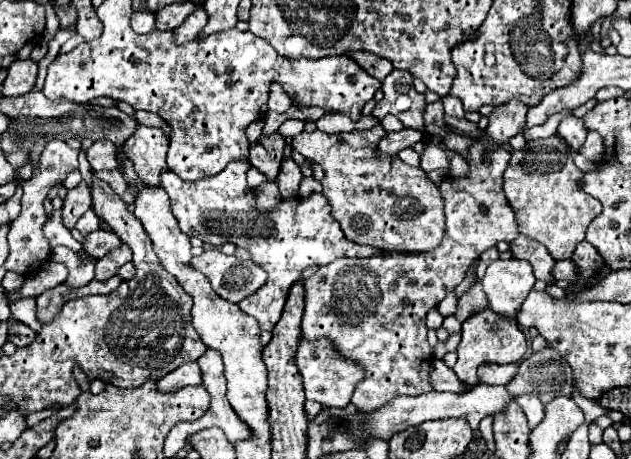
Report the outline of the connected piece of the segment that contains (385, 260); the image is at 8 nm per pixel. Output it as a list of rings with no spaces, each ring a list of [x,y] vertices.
[[[480,139],[474,141],[470,145],[470,153],[466,153],[466,161],[470,165],[470,173],[464,175],[464,177],[452,177],[448,175],[440,185],[440,195],[444,199],[444,215],[446,215],[446,233],[444,233],[444,239],[442,239],[442,245],[438,245],[434,251],[430,253],[390,253],[390,255],[376,255],[376,257],[370,257],[370,259],[338,259],[326,267],[320,267],[312,277],[304,279],[302,285],[304,285],[304,315],[302,315],[302,333],[308,337],[308,339],[316,339],[316,337],[330,337],[334,341],[334,345],[338,347],[338,351],[360,363],[364,369],[366,369],[366,379],[356,387],[354,391],[354,397],[352,397],[352,403],[360,409],[360,411],[366,411],[366,409],[378,409],[378,405],[384,405],[386,401],[390,401],[392,397],[396,395],[422,395],[426,391],[432,391],[430,387],[430,381],[428,381],[428,371],[430,371],[430,361],[432,361],[432,347],[428,345],[426,341],[426,313],[436,307],[450,291],[454,291],[456,285],[462,283],[462,279],[466,277],[466,269],[490,247],[496,247],[500,241],[506,241],[510,243],[514,237],[518,237],[518,225],[516,225],[516,217],[514,217],[514,211],[510,207],[510,203],[506,201],[506,195],[502,191],[502,173],[510,161],[510,151],[508,149],[490,149],[486,147]]]

